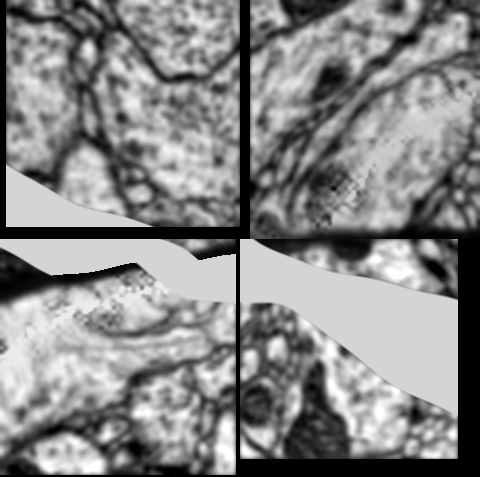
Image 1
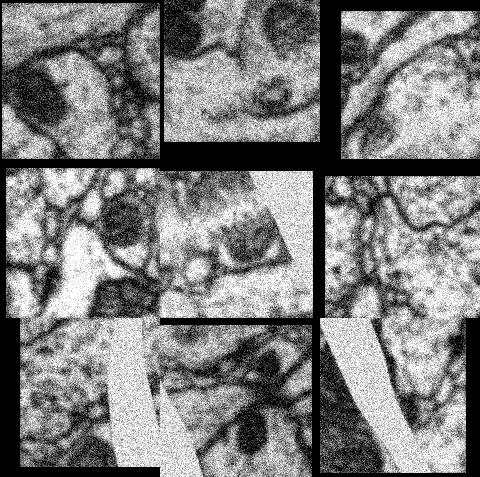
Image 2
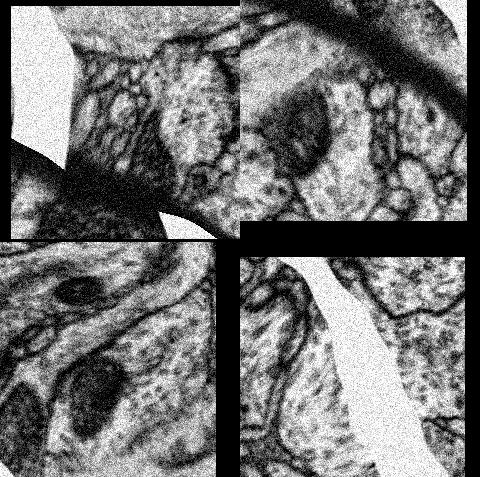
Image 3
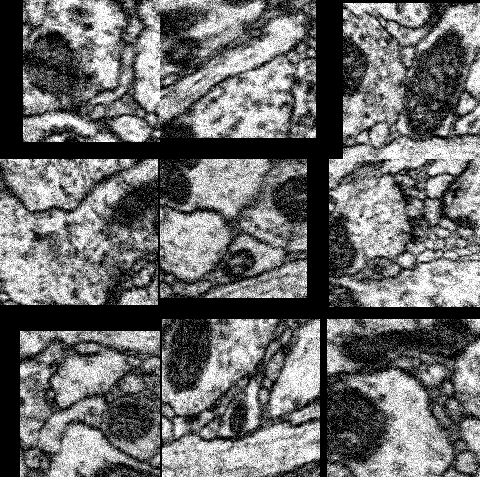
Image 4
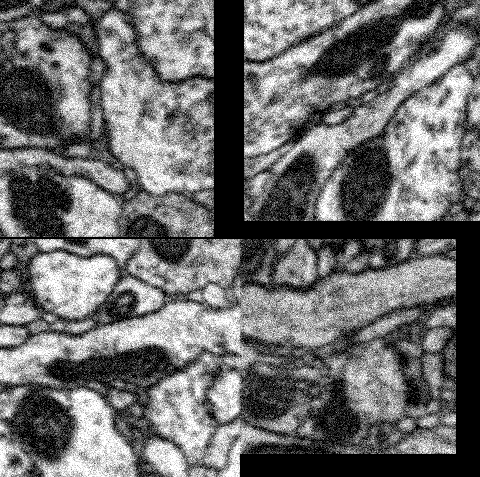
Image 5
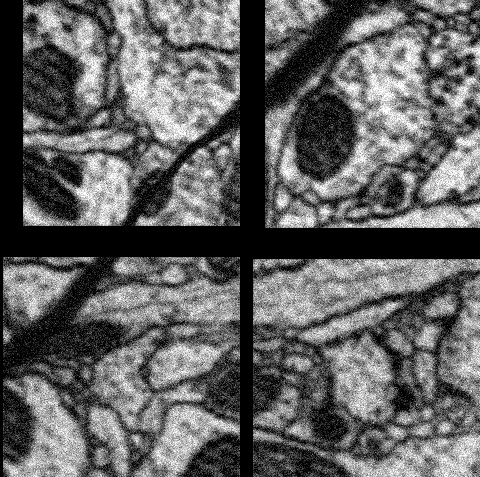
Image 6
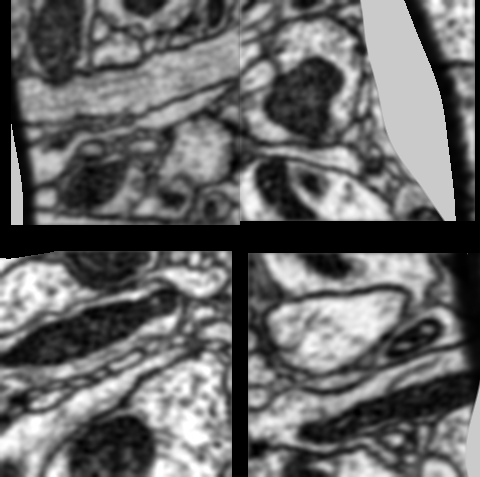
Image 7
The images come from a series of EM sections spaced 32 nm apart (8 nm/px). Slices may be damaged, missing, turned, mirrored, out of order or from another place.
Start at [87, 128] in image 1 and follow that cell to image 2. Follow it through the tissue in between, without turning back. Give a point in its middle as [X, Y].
[368, 266]

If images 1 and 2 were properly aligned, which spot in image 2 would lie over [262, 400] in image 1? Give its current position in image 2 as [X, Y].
[128, 217]

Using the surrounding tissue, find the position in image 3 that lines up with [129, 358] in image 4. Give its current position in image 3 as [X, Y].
[92, 64]

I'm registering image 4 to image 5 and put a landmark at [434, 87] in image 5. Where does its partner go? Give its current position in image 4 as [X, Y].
[256, 71]

